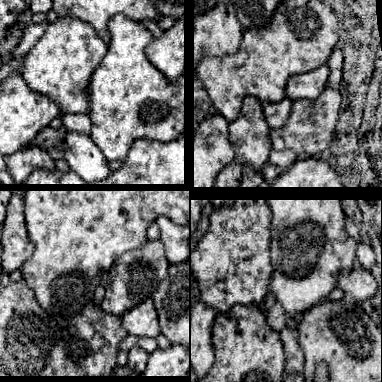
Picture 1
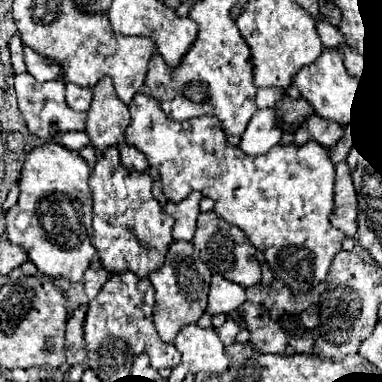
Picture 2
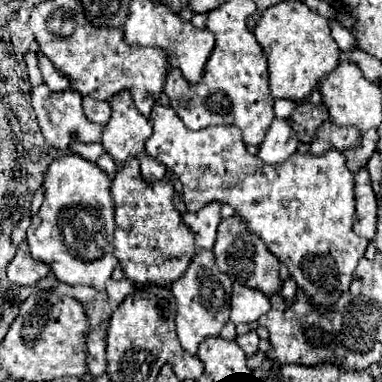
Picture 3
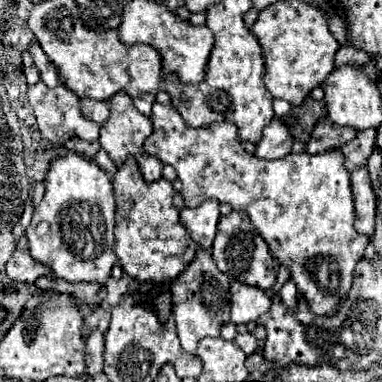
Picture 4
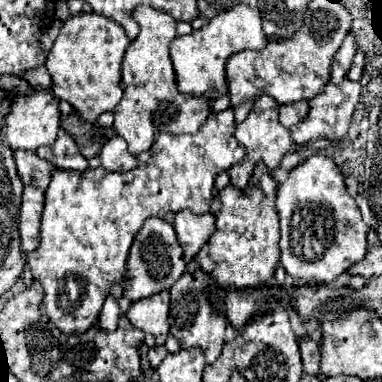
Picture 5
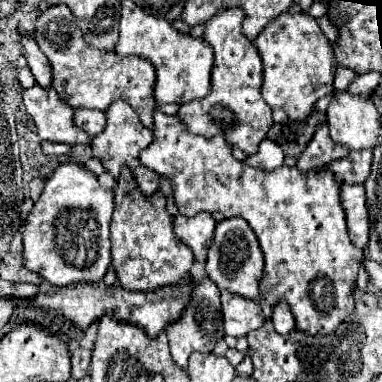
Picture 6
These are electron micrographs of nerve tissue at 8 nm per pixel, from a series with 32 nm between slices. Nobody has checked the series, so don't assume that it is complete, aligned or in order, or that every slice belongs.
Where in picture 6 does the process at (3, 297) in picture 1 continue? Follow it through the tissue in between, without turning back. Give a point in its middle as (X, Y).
(352, 358)

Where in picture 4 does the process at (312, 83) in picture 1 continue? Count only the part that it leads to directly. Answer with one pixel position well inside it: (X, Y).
(49, 77)

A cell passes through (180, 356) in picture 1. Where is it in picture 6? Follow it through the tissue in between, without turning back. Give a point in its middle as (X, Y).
(212, 378)

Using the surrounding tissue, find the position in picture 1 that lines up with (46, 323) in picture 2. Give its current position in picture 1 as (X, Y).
(322, 352)

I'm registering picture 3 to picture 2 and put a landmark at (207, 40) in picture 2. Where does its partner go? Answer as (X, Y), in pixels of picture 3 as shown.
(225, 49)

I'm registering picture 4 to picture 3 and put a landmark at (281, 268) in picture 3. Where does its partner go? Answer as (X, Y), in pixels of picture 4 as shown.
(281, 266)

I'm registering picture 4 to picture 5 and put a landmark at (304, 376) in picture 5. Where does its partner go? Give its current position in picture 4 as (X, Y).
(99, 375)

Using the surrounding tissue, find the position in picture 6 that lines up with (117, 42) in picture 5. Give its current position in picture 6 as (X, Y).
(265, 42)

